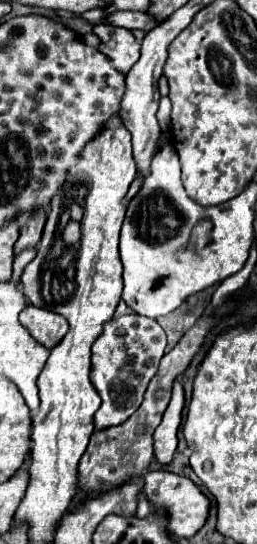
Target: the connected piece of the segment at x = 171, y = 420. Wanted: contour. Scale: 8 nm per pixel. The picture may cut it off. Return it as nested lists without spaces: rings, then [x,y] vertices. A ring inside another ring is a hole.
[[[176,380],[172,386],[172,398],[164,412],[164,418],[160,426],[154,432],[154,454],[160,464],[168,464],[176,452],[178,446],[178,426],[182,420],[182,408],[184,408],[184,388]]]

